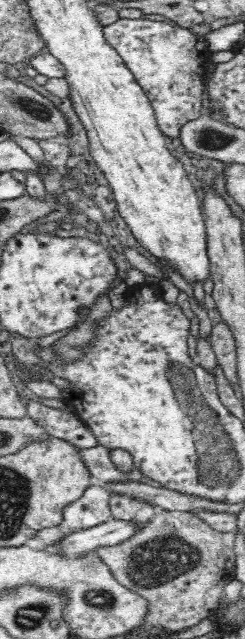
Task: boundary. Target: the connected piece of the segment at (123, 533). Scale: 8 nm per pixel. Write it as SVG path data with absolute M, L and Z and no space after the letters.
M110 518L97 526L72 532L61 542L56 543L53 549L63 555L80 555L86 551L95 551L96 547L116 545L130 539L144 527L144 523L128 521L127 519Z

